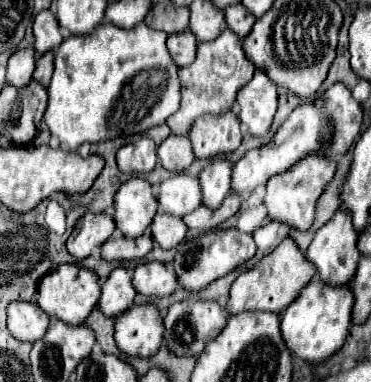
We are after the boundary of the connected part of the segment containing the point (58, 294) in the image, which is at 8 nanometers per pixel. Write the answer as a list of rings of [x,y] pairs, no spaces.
[[[61,264],[57,266],[53,272],[49,272],[39,288],[37,288],[37,304],[49,312],[49,316],[55,316],[63,322],[69,324],[83,324],[87,320],[87,316],[91,314],[91,310],[97,306],[101,296],[101,284],[99,284],[99,276],[87,268],[81,268],[77,264]]]

